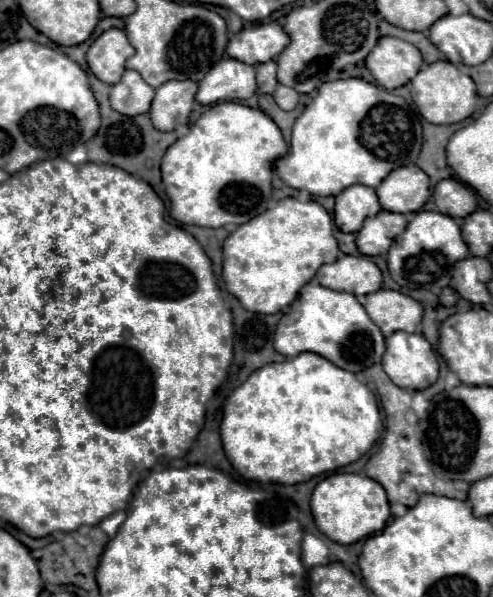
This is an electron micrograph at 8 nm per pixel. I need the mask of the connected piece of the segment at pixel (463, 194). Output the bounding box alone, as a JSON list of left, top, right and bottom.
[433,178,477,218]

